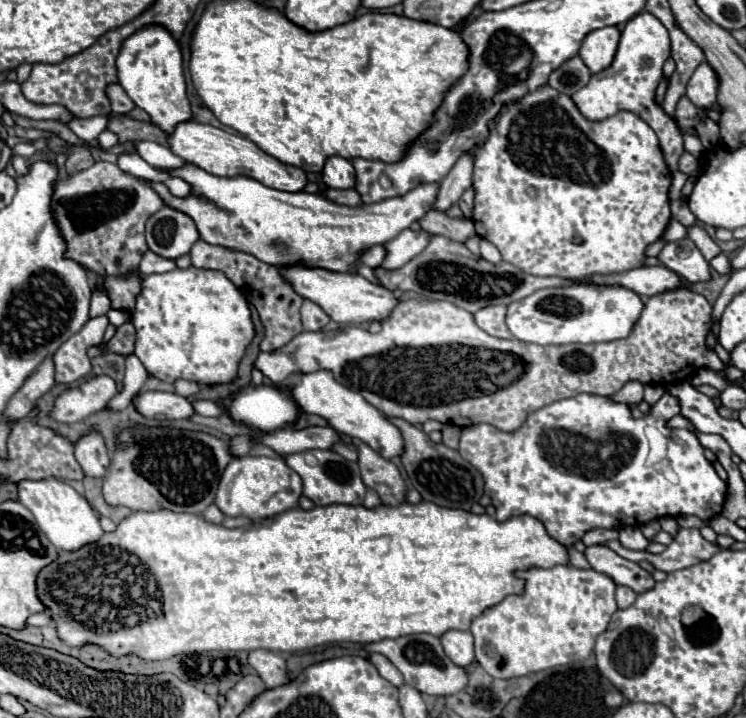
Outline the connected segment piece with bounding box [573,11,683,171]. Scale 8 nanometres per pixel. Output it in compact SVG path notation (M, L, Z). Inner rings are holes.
M643 11L643 13L635 15L631 21L627 21L625 29L621 31L621 41L619 41L615 59L609 65L609 69L595 73L591 77L589 85L585 85L583 89L579 89L573 95L573 101L579 107L579 111L591 121L607 119L621 109L631 111L637 117L641 117L657 133L661 151L665 155L669 169L677 171L677 161L683 153L683 137L681 137L677 125L671 121L671 117L667 117L663 113L663 109L659 105L655 105L655 101L653 101L657 83L663 77L661 69L663 69L663 63L669 57L669 53L671 53L671 43L669 43L667 29L663 27L663 23L657 17Z

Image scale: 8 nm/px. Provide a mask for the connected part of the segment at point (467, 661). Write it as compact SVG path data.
M447 631L441 637L443 649L447 653L447 657L459 665L459 667L469 667L475 661L475 653L473 653L473 639L469 631Z

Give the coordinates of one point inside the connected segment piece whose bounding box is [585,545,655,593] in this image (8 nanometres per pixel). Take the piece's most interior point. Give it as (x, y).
(623, 572)

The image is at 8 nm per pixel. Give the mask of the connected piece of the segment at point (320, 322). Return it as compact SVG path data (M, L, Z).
M309 299L303 301L301 319L303 319L303 329L305 331L319 331L319 329L323 329L329 323L327 313L317 303L311 303Z

